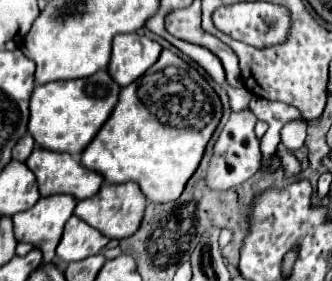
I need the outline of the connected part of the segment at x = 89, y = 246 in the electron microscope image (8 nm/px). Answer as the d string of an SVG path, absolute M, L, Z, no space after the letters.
M70 217L64 227L64 235L60 239L60 245L56 247L56 257L64 263L82 261L90 255L100 253L108 241L110 239L106 235L102 235L100 231L96 231L94 227L90 227L82 219Z

